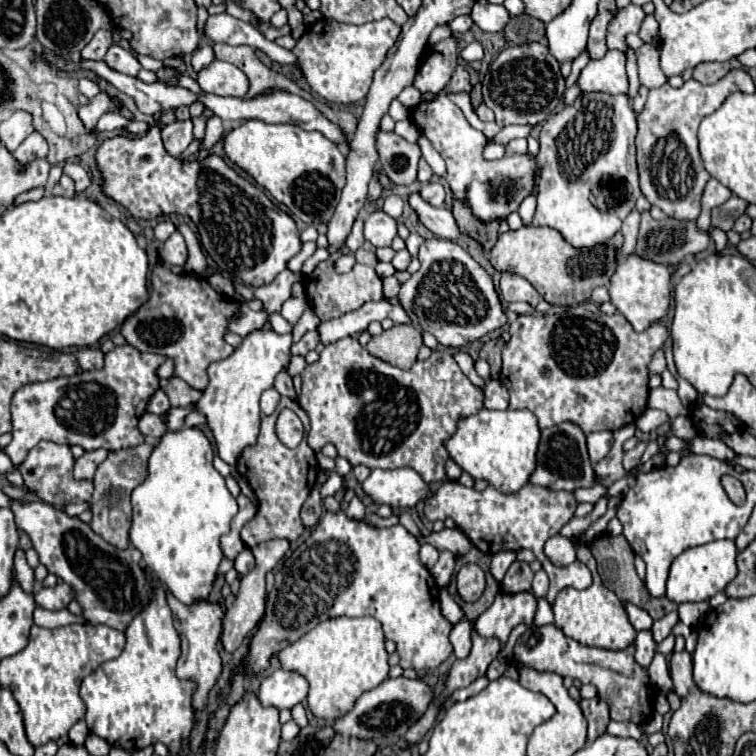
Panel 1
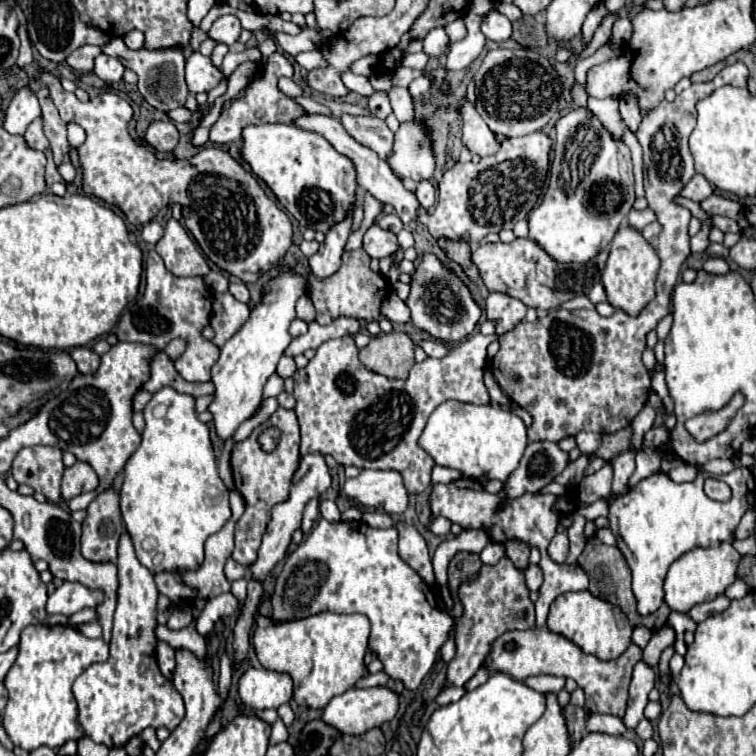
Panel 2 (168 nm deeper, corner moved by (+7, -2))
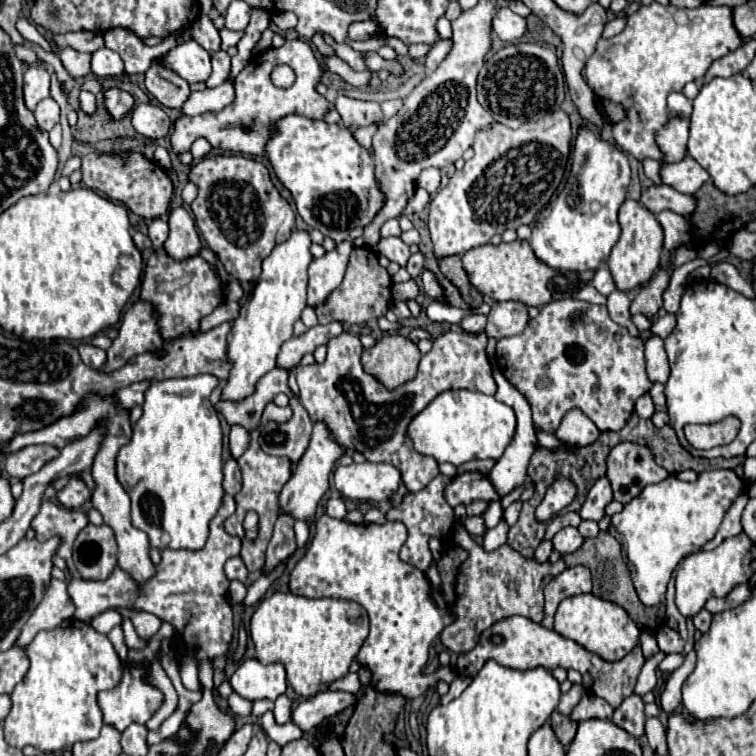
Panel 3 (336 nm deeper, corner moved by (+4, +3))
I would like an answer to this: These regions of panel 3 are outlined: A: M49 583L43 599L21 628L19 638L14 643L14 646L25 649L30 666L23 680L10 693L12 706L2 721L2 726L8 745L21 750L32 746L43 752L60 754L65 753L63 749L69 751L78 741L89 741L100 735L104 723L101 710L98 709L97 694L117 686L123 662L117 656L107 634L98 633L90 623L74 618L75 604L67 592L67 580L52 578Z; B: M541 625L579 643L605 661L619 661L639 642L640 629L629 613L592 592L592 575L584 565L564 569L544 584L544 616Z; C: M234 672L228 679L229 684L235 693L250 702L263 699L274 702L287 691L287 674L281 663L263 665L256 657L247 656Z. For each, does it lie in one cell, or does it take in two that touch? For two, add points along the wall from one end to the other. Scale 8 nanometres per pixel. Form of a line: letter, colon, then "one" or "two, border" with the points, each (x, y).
A: two, border (73, 618), (66, 618), (52, 628), (41, 630), (26, 645), (25, 649)
B: two, border (591, 592), (580, 592), (567, 596), (555, 610), (553, 615), (554, 628)
C: one

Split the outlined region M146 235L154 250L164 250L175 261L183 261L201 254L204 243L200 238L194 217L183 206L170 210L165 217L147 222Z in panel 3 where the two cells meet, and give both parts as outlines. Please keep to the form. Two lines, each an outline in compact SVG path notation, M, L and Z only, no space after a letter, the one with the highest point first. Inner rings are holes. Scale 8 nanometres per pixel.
M179 206L170 210L166 219L170 231L163 244L164 252L178 262L200 255L205 244L195 226L194 217Z
M161 217L150 220L147 224L148 232L146 235L148 235L151 240L152 248L154 250L162 250L170 231L168 220L165 217Z

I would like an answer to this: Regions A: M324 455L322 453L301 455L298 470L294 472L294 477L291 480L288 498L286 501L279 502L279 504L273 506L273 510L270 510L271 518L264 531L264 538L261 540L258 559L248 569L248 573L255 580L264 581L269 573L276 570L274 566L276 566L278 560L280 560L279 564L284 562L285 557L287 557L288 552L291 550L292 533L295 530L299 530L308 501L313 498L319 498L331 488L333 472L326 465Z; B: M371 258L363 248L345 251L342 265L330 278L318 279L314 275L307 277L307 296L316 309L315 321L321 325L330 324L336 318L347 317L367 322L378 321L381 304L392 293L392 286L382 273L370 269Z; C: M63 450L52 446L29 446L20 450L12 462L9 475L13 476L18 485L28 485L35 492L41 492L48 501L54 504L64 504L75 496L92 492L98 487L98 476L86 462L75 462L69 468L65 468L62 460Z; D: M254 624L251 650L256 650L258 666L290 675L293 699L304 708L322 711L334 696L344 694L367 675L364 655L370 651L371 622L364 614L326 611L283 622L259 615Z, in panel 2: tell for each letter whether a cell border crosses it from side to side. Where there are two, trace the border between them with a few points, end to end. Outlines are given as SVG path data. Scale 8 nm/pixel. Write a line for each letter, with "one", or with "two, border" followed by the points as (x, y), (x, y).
A: one
B: one
C: two, border (65, 468), (60, 483), (60, 496), (63, 503)
D: one

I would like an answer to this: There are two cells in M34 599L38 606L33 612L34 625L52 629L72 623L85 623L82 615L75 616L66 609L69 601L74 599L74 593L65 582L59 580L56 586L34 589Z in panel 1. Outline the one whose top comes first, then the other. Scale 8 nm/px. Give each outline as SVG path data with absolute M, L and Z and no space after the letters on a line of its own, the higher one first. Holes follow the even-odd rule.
M59 580L56 586L42 586L34 589L34 599L40 608L50 611L61 611L68 607L71 599L74 599L74 593L70 586Z
M37 607L33 612L34 625L42 628L57 628L60 626L66 626L72 623L85 623L82 615L75 616L68 612L67 609L61 611L50 611L45 608Z

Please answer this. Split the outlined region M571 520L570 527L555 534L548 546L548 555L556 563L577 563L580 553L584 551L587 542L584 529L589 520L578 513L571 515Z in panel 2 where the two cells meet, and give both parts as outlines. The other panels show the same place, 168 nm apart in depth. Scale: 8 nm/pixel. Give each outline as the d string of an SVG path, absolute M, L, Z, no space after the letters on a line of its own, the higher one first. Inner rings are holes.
M578 513L571 515L571 520L570 527L565 529L569 539L569 552L568 556L566 556L565 564L577 563L578 557L580 557L580 553L584 551L587 542L584 529L589 520L586 520L584 516Z
M565 531L557 533L550 541L547 549L548 555L556 563L565 563L566 556L569 552L569 539Z

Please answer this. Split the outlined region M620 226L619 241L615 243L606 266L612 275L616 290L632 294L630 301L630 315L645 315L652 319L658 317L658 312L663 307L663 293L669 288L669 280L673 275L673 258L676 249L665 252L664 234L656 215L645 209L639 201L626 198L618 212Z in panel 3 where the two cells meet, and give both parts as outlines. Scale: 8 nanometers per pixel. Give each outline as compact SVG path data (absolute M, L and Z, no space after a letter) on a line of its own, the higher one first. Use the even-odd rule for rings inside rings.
M626 198L618 212L619 241L615 243L606 266L612 275L616 290L632 294L652 280L665 255L664 234L656 215L645 209L639 201Z
M677 248L665 252L659 270L656 271L649 284L641 286L639 290L632 293L629 307L630 315L641 314L650 319L653 316L658 317L658 312L663 307L663 293L669 288L669 280L673 275L672 260L676 251Z

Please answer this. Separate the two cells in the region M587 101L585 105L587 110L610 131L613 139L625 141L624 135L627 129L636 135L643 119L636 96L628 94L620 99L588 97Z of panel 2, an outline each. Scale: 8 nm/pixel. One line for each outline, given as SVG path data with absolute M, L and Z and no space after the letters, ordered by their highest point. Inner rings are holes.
M628 94L621 97L619 99L619 109L624 125L633 135L636 135L643 119L636 96Z
M614 97L609 98L589 98L585 107L594 118L597 118L602 126L606 127L606 130L610 131L610 135L613 135L613 139L617 141L625 141L624 135L627 127L622 120L619 99Z

